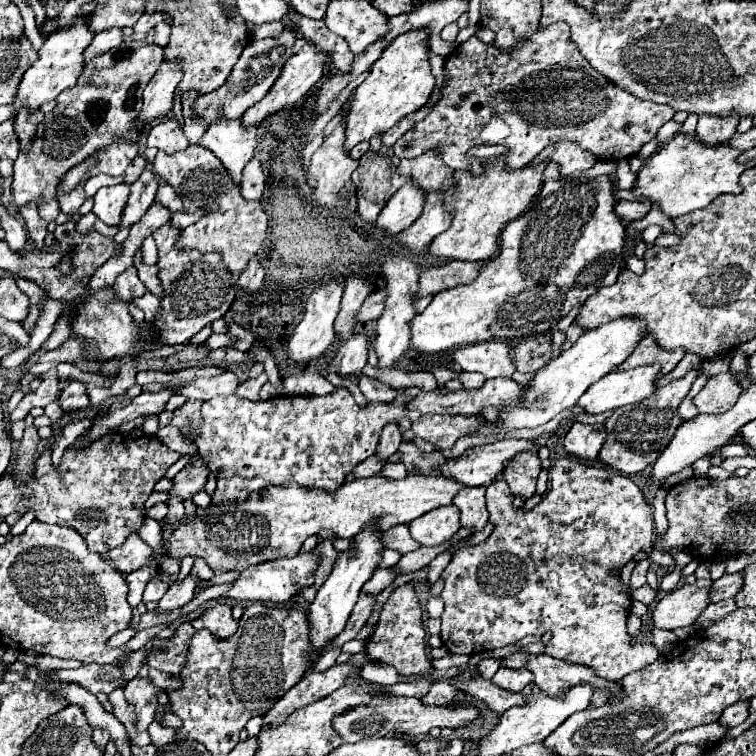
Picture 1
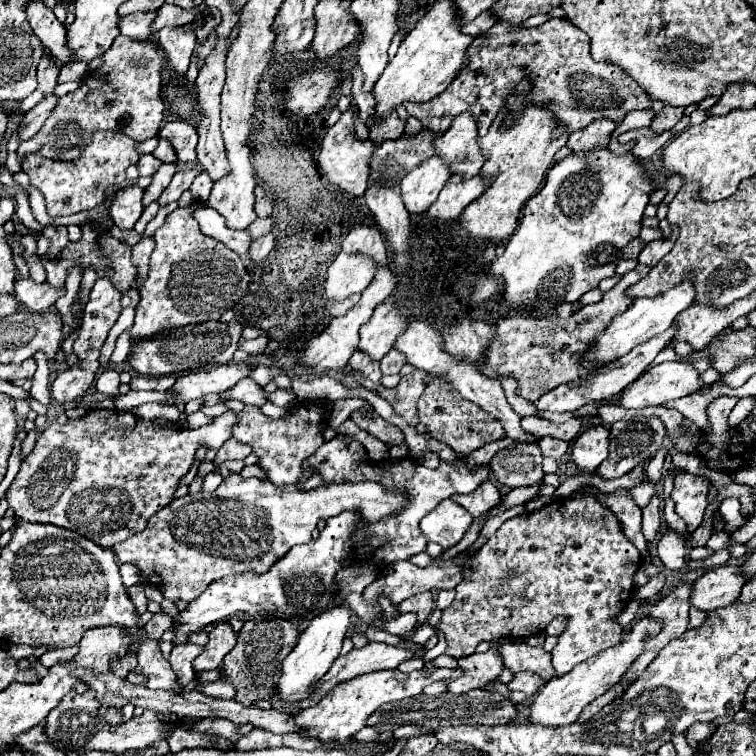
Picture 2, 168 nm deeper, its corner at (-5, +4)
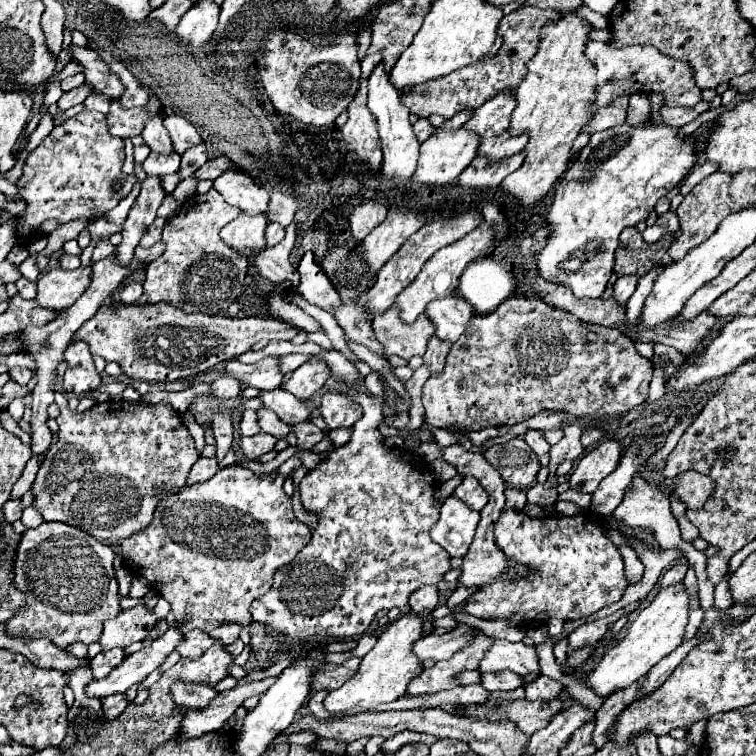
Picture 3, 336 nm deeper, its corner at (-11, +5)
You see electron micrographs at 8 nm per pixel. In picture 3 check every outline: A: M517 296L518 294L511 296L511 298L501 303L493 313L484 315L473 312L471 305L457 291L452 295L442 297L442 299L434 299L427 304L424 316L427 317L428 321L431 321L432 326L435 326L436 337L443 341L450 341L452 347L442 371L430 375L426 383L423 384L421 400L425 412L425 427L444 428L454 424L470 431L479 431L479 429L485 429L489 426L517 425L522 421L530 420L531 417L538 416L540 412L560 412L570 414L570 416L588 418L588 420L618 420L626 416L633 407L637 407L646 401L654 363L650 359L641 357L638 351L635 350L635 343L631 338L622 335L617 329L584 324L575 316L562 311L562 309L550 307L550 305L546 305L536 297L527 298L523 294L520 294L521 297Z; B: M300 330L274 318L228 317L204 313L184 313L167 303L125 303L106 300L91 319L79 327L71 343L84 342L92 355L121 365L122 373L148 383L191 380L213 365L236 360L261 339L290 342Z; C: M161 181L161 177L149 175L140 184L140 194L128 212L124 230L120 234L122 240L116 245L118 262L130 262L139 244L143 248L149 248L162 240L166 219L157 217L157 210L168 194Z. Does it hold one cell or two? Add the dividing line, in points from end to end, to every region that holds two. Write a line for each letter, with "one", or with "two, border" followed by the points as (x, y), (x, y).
A: two, border (476, 314), (464, 329), (452, 343)
B: one
C: two, border (157, 217), (143, 232), (140, 243)

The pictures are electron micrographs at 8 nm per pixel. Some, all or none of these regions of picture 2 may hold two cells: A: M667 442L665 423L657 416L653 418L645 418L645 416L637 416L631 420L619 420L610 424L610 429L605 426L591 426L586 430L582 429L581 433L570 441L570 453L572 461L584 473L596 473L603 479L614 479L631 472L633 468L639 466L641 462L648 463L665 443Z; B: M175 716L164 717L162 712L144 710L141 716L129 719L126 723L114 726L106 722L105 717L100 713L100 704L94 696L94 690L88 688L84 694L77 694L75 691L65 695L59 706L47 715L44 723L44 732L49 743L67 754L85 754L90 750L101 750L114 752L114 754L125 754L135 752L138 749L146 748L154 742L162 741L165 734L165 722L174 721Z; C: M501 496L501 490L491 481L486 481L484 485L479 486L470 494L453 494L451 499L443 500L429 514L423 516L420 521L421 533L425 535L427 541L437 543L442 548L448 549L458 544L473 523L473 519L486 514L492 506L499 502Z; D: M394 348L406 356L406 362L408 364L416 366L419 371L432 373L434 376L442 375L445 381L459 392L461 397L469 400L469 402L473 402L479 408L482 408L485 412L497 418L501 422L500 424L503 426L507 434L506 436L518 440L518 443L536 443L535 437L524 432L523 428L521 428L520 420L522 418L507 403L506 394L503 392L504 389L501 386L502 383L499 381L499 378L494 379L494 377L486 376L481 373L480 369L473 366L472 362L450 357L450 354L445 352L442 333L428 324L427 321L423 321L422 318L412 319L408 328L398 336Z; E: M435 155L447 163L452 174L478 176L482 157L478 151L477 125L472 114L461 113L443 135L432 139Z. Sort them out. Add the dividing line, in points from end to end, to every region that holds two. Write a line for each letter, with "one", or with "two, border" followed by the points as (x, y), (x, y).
A: two, border (608, 429), (608, 453), (596, 468), (596, 472)
B: one
C: two, border (451, 499), (462, 507), (473, 518)
D: one
E: one

